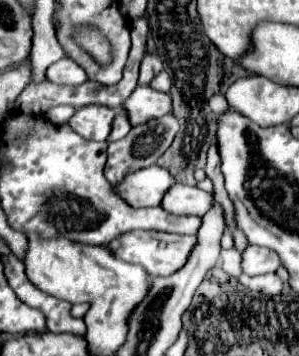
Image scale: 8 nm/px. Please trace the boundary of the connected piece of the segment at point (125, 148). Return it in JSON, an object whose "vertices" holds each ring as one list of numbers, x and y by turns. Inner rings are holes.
{"vertices":[[167,114,163,118,157,118,157,120,149,120,145,124,139,124,135,128,131,128,131,132,121,138,121,140,115,140,115,142,109,142,109,158,107,158,107,166,105,166,105,178,117,186,123,182,123,178,139,168,145,168,145,166,151,166,155,164,163,152,171,146,175,134,179,130,179,124,175,120,173,114]]}

